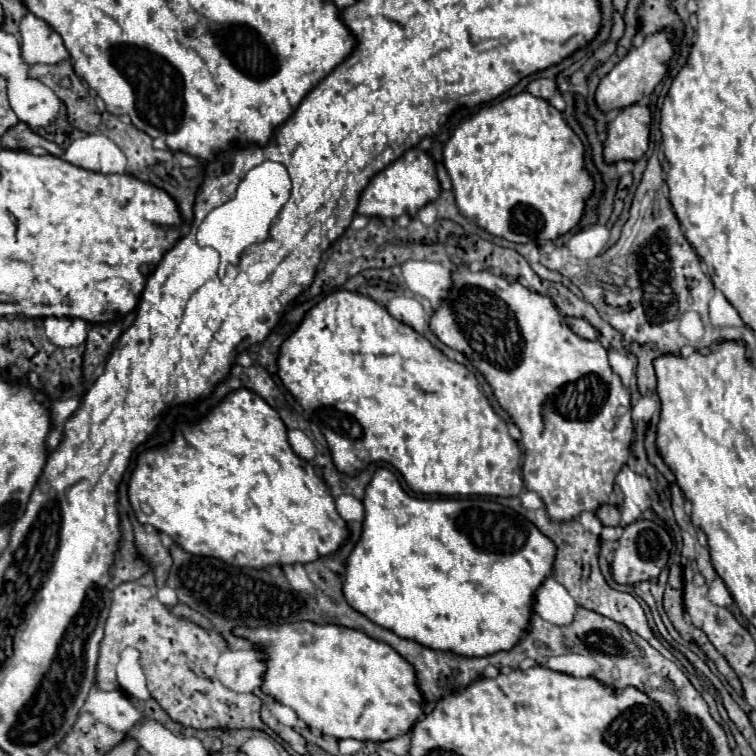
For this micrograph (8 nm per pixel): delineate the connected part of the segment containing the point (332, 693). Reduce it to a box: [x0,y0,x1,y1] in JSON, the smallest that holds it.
[233,624,423,742]

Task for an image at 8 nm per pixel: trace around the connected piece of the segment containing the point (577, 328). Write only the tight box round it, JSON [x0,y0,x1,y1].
[567,318,597,340]

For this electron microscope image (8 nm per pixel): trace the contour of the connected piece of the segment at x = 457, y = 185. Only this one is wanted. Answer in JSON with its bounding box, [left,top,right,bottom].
[443,92,595,244]

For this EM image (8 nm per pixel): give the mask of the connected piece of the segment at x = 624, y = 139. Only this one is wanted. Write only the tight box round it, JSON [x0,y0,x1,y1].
[603,104,651,162]

